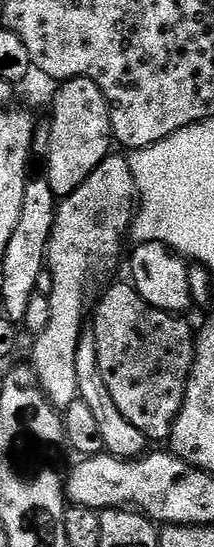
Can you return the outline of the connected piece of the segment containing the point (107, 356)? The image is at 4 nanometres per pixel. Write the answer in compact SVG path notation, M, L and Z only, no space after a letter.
M131 282L116 283L104 291L100 304L96 307L96 316L90 319L90 334L98 345L98 369L114 405L118 405L122 417L138 429L149 441L167 440L172 433L172 422L184 404L186 385L192 372L192 362L196 356L194 327L179 314L163 311L150 305L132 286Z

